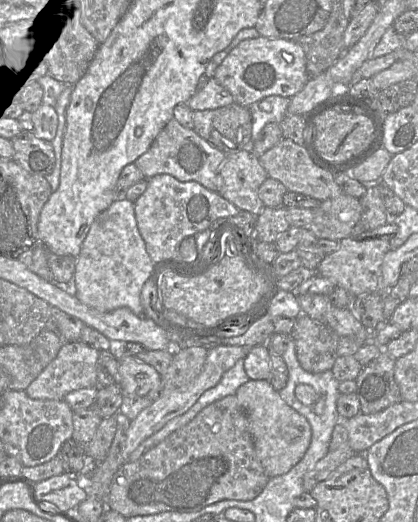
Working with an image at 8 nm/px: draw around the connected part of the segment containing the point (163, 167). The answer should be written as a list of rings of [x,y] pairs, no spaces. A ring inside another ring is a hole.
[[[172,118],[157,135],[150,148],[134,164],[150,179],[158,174],[169,174],[182,182],[196,181],[212,191],[219,191],[221,179],[219,170],[226,154],[214,148],[194,129],[182,126]]]

